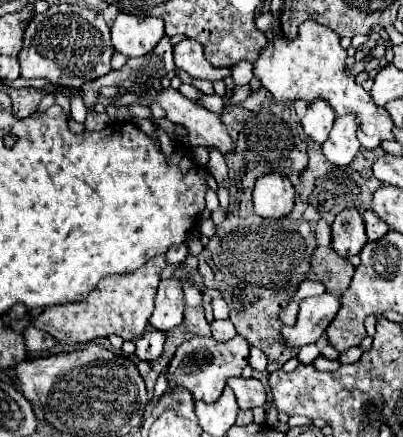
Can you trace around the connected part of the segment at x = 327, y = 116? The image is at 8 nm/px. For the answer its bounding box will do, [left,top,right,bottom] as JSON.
[302,100,334,144]

